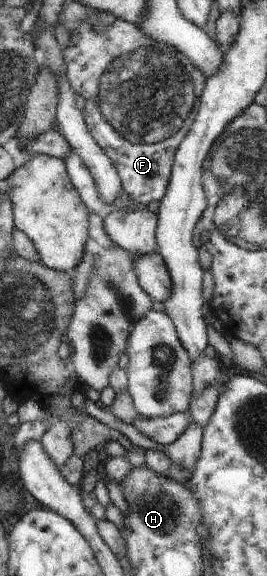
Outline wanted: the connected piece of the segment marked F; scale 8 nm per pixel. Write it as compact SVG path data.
M114 17L109 25L106 25L101 31L97 31L90 21L80 21L77 27L69 32L68 45L61 50L61 57L65 66L65 77L71 86L71 89L79 96L84 98L84 107L81 109L81 115L86 125L88 134L96 141L96 144L102 149L102 152L108 157L111 165L118 173L121 180L123 191L131 198L134 203L158 204L162 195L165 193L167 182L170 176L171 164L173 163L173 154L178 148L180 141L184 138L189 124L195 117L195 106L199 104L199 96L205 79L202 73L192 64L191 60L186 58L184 53L179 50L151 39L145 35L134 23L117 19Z

